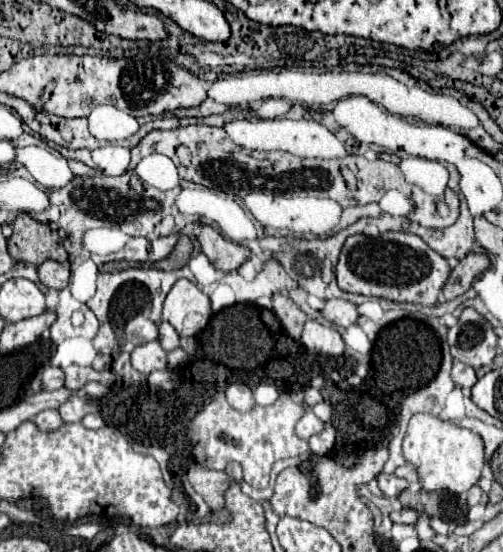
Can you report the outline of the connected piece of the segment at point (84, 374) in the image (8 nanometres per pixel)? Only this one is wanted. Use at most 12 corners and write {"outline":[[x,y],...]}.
{"outline":[[92,366],[64,368],[66,388],[78,390],[86,382],[110,386],[114,374]]}

